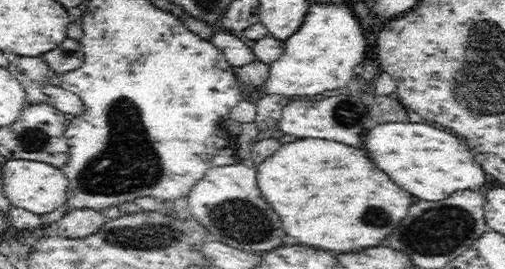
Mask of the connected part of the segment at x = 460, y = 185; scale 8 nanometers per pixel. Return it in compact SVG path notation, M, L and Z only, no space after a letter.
M382 123L368 131L366 149L374 163L384 169L390 179L416 197L438 201L456 189L476 189L484 185L485 171L468 145L458 137L432 127L432 123Z

